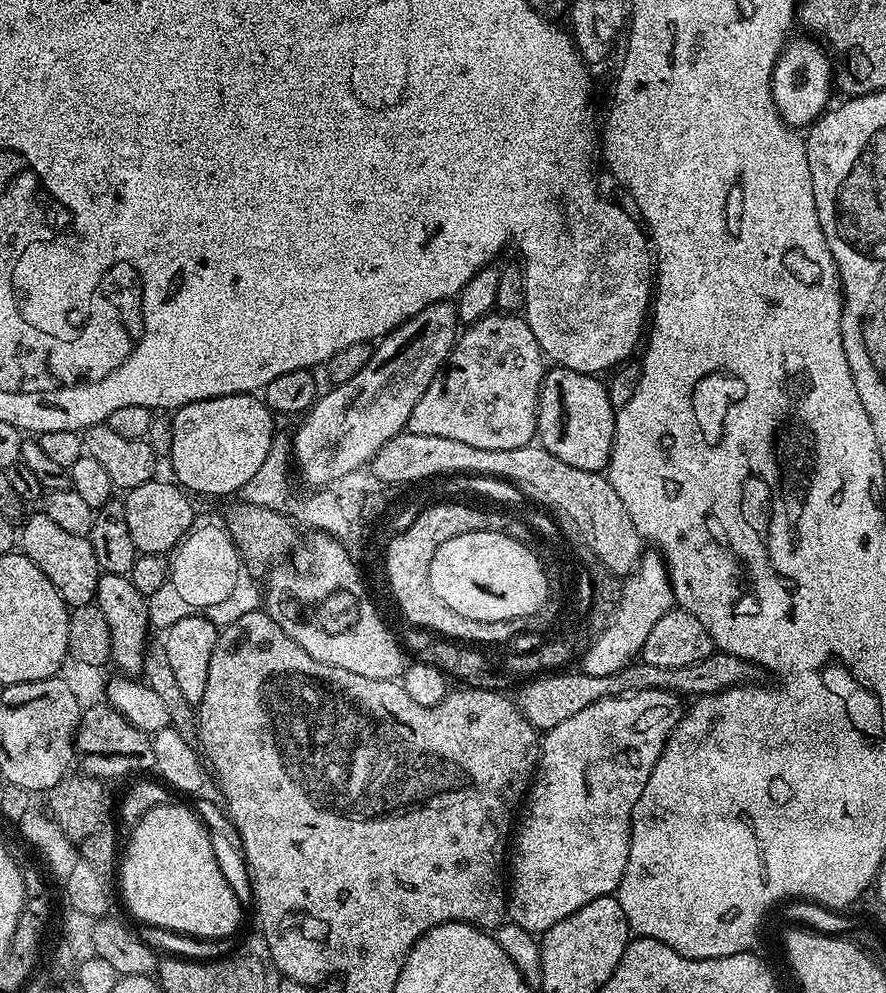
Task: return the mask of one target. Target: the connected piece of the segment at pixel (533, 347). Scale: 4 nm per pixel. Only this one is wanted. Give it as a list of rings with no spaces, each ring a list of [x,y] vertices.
[[[486,315],[457,335],[456,345],[442,371],[432,379],[430,386],[426,386],[426,394],[418,398],[418,406],[414,406],[414,414],[408,419],[407,431],[454,438],[457,442],[467,442],[469,446],[478,446],[478,450],[514,450],[531,444],[537,439],[538,394],[545,371],[546,357],[523,315]]]

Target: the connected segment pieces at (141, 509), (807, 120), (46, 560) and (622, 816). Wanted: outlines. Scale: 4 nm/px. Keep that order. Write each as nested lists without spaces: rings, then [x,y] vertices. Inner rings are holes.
[[[171,479],[147,480],[142,486],[127,489],[123,497],[126,506],[126,522],[130,526],[130,538],[134,538],[137,553],[171,553],[181,540],[194,528],[192,504],[189,493]]]
[[[789,39],[785,43],[784,50],[780,53],[779,58],[776,60],[774,70],[772,71],[772,97],[776,103],[778,114],[797,130],[807,129],[819,116],[824,115],[830,104],[828,99],[832,96],[832,88],[834,92],[833,61],[828,61],[829,53],[815,39],[812,40]]]
[[[36,510],[31,516],[32,513],[23,521],[24,529],[18,532],[18,544],[24,555],[38,566],[38,570],[42,570],[42,574],[46,574],[46,578],[50,578],[54,590],[58,590],[69,609],[93,603],[102,573],[88,538],[62,530],[62,526],[58,526],[58,522],[43,510]]]
[[[666,690],[611,696],[543,733],[538,767],[510,844],[510,880],[516,883],[506,896],[506,916],[511,923],[543,934],[562,918],[570,918],[574,910],[582,910],[594,898],[613,895],[619,888],[630,854],[632,816],[669,736],[684,717],[686,708],[680,704],[681,697]]]

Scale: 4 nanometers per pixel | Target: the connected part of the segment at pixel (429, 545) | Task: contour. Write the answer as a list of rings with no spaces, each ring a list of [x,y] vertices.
[[[460,507],[436,508],[424,513],[420,521],[414,525],[414,530],[405,532],[404,536],[400,536],[400,539],[392,544],[392,551],[389,553],[389,572],[392,575],[396,596],[399,596],[400,604],[403,604],[398,611],[399,615],[408,619],[409,625],[417,628],[430,626],[440,629],[441,632],[451,633],[453,636],[480,637],[480,640],[509,636],[509,632],[520,625],[519,619],[486,623],[467,620],[462,618],[462,614],[454,614],[454,610],[450,610],[450,606],[446,606],[442,598],[438,598],[434,590],[430,590],[430,562],[434,558],[434,550],[438,550],[442,542],[450,542],[455,532],[476,528],[476,524],[484,524],[484,516],[480,516],[480,512],[468,511],[468,508]]]

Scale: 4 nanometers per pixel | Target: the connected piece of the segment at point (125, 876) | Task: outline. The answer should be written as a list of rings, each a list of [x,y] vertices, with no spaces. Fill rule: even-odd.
[[[173,802],[166,806],[154,806],[154,810],[146,810],[137,824],[131,825],[128,836],[128,845],[123,845],[122,855],[118,860],[118,881],[124,891],[124,900],[128,908],[144,924],[153,924],[156,928],[169,928],[172,932],[185,932],[188,936],[201,936],[204,940],[216,940],[219,936],[228,936],[232,931],[237,931],[241,924],[236,921],[236,900],[232,900],[232,892],[228,892],[228,884],[224,884],[224,876],[220,876],[220,870],[216,868],[216,860],[212,860],[212,848],[208,848],[208,839],[204,832],[200,832],[200,824],[184,812],[184,802]]]

